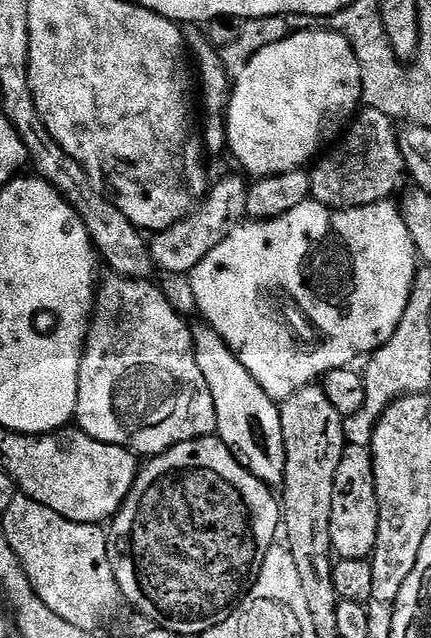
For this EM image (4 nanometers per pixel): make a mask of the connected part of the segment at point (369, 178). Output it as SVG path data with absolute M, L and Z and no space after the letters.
M366 105L350 121L340 141L312 167L309 174L312 201L334 210L350 210L392 199L401 177L404 179L407 174L400 154L398 131L394 119L379 112L376 105Z

